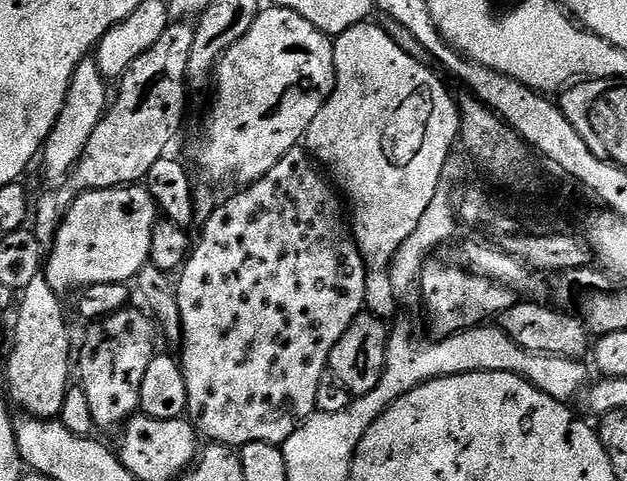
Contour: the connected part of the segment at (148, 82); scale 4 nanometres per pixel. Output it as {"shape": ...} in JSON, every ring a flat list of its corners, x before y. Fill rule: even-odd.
{"shape":[[173,21,167,29,163,29,163,37,159,37,159,41,155,41,155,45,151,45,151,49,147,49,147,53,138,57,121,76,121,88,115,91,115,98,110,102,99,125,95,125,95,131,91,133,91,139,87,141,67,185,49,189,46,195,41,195,38,199,36,196,35,206,31,211,31,230,42,249,52,248,57,230,61,228,61,222,69,212,69,204,76,196,84,195,87,191,140,184,148,176,151,165,155,165,155,161,159,161,168,152,165,150,168,149,173,134,180,129,181,118,185,115,185,87,187,88,189,74,191,41,195,41,193,28,192,22]]}

